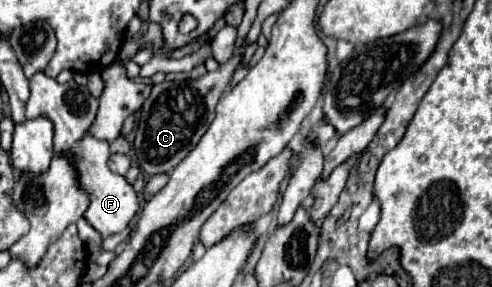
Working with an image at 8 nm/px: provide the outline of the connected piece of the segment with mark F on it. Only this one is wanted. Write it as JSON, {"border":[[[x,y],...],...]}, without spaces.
{"border":[[[36,72],[30,78],[30,98],[26,104],[26,118],[48,116],[54,122],[54,152],[72,152],[72,160],[80,172],[80,184],[90,192],[90,206],[84,212],[84,218],[100,232],[106,240],[108,236],[126,230],[134,214],[138,212],[138,194],[124,176],[110,172],[108,142],[94,140],[86,134],[88,126],[94,122],[98,110],[98,100],[88,92],[86,86],[78,86],[74,80],[60,84],[44,72]]]}

